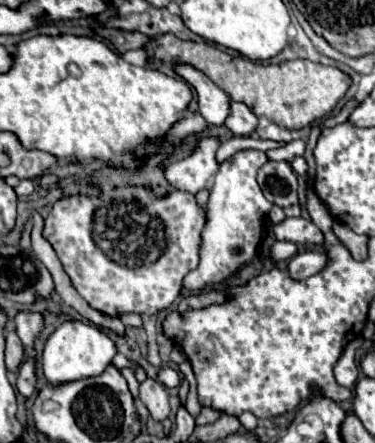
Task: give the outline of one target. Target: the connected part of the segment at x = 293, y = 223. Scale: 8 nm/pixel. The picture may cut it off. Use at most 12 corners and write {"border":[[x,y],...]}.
{"border":[[286,217],[274,225],[278,241],[324,245],[308,219]]}

